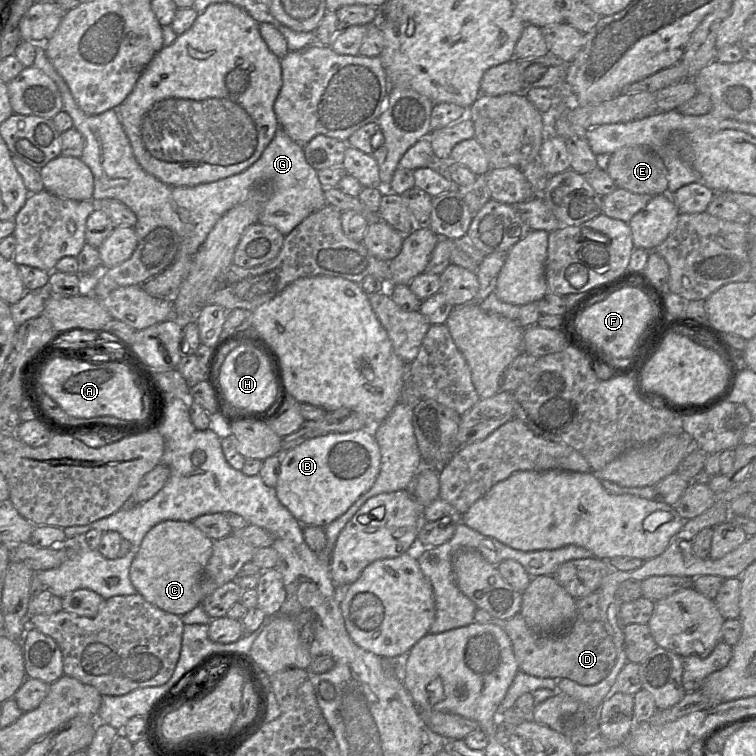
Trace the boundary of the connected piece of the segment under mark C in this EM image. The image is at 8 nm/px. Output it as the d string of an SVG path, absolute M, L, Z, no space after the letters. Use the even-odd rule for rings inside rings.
M165 520L144 537L130 567L130 580L146 601L161 610L183 616L200 605L202 575L212 555L213 540L192 522Z

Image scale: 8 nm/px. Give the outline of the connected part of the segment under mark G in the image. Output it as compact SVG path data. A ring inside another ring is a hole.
M36 44L32 66L41 70L56 84L62 98L62 111L70 115L73 128L84 137L85 146L80 159L90 168L94 177L92 201L115 199L128 206L137 217L134 229L139 241L158 227L174 231L179 239L176 260L193 256L217 221L231 208L244 201L253 188L261 188L267 193L267 202L258 222L275 227L284 236L306 217L328 205L317 171L307 163L303 147L294 142L280 127L260 158L246 170L215 182L192 187L167 185L140 166L114 109L97 115L87 115L79 108L65 80L48 59L45 44Z

